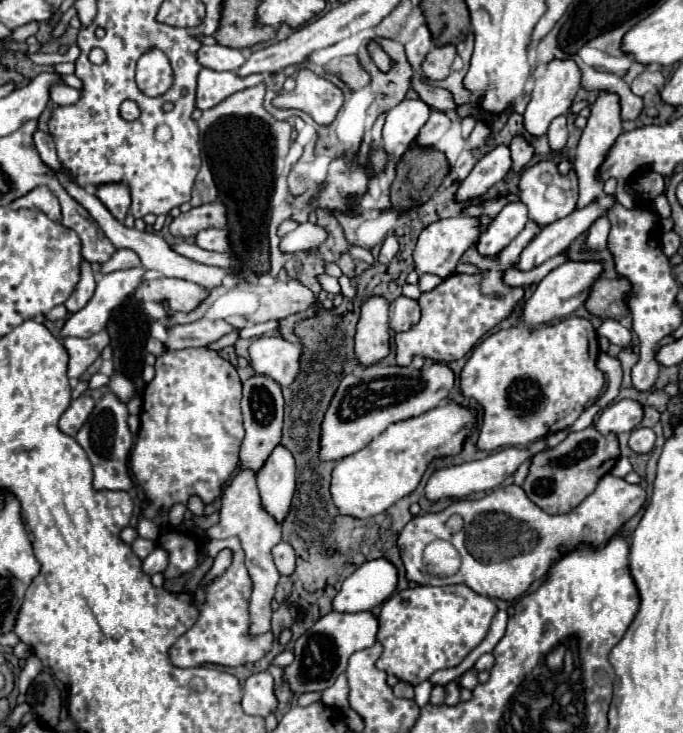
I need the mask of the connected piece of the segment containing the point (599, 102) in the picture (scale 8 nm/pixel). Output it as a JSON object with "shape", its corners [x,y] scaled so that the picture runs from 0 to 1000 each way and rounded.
{"shape":[[[877,124],[871,141],[865,143],[865,157],[859,162],[859,173],[854,176],[854,184],[851,184],[848,198],[842,203],[842,233],[848,241],[848,277],[845,277],[845,282],[862,280],[868,271],[874,271],[883,263],[883,250],[871,239],[874,239],[874,231],[883,222],[892,201],[906,187],[906,181],[909,181],[909,143],[903,141],[903,130],[892,130],[892,124]]]}

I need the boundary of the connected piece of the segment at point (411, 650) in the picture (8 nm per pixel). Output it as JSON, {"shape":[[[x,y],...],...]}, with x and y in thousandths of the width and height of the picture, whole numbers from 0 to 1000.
{"shape":[[[608,798],[581,806],[555,836],[552,874],[561,880],[561,891],[552,910],[602,935],[628,926],[643,913],[669,910],[707,874],[725,836],[728,825],[716,814],[693,809],[684,798]]]}

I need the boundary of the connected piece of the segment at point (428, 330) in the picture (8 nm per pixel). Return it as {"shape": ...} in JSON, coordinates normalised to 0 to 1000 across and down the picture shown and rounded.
{"shape":[[[775,302],[772,312],[766,312],[739,340],[734,340],[734,348],[728,353],[710,353],[710,348],[698,348],[698,334],[687,337],[675,356],[690,359],[701,364],[701,372],[695,375],[660,375],[646,389],[640,389],[634,397],[616,400],[613,416],[616,416],[616,438],[605,443],[599,452],[581,454],[578,460],[578,479],[581,479],[581,498],[599,498],[605,484],[628,487],[643,495],[660,495],[666,490],[681,487],[695,468],[719,452],[725,443],[731,443],[736,435],[742,435],[754,416],[766,411],[769,397],[766,392],[748,392],[736,383],[736,375],[742,367],[751,367],[757,362],[757,353],[763,351],[763,342],[780,329],[780,323],[792,315],[786,304]]]}

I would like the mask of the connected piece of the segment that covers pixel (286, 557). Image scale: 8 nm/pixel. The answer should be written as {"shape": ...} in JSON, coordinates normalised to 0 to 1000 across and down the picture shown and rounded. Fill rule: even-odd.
{"shape":[[[411,738],[400,746],[400,765],[403,774],[408,776],[411,784],[426,784],[432,779],[432,754],[429,746],[423,746],[423,741]]]}

